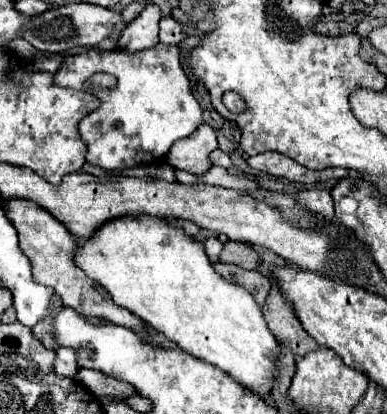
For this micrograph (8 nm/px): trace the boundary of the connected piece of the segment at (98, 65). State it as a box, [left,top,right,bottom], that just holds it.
[55,44,203,170]

